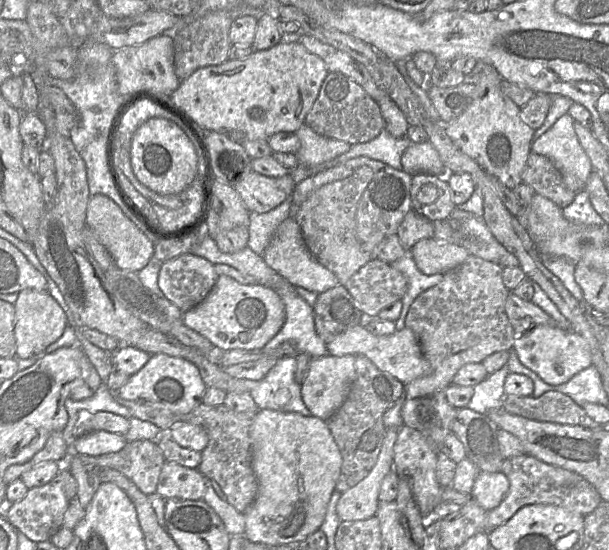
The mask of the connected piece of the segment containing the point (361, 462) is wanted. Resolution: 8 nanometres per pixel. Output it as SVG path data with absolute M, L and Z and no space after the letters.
M356 355L354 366L355 379L346 400L336 413L329 420L325 421L342 457L340 474L335 485L335 490L340 493L356 485L366 477L376 463L386 433L383 415L404 395L404 385L390 373L378 369L366 356Z

